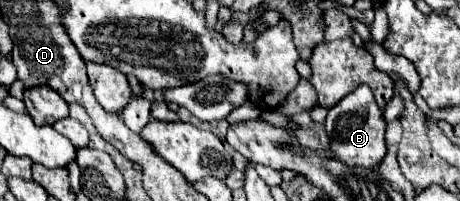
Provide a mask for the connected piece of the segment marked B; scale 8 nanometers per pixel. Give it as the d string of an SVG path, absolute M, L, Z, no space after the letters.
M358 86L358 90L342 98L338 106L332 106L324 126L330 136L330 152L344 164L360 164L364 168L372 168L386 156L386 120L382 118L382 108L378 108L378 104L374 102L374 94L368 86Z

